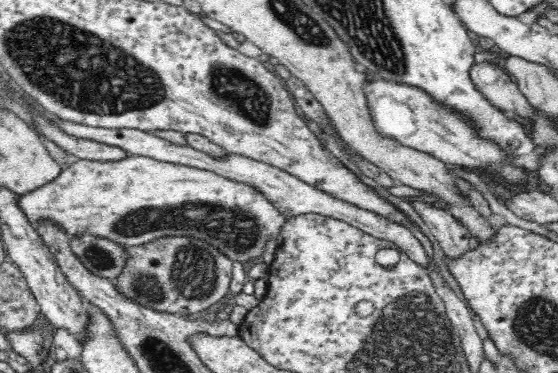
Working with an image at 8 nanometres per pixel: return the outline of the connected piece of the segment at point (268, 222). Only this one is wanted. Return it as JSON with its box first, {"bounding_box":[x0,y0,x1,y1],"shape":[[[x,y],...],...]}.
{"bounding_box":[19,155,292,264],"shape":[[[131,155],[119,161],[78,159],[64,167],[50,183],[19,197],[19,208],[35,227],[42,220],[51,220],[65,229],[70,237],[92,233],[125,247],[139,247],[165,237],[185,237],[216,247],[225,258],[241,264],[262,257],[267,243],[270,240],[277,242],[280,231],[292,218],[277,210],[271,199],[259,190],[241,181],[227,179],[214,171]]]}

